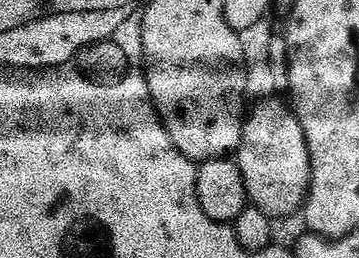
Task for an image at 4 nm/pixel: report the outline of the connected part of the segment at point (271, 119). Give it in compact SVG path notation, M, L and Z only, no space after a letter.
M264 101L253 109L251 106L234 160L242 171L251 208L273 219L297 216L303 210L312 183L310 151L302 123L285 102Z

